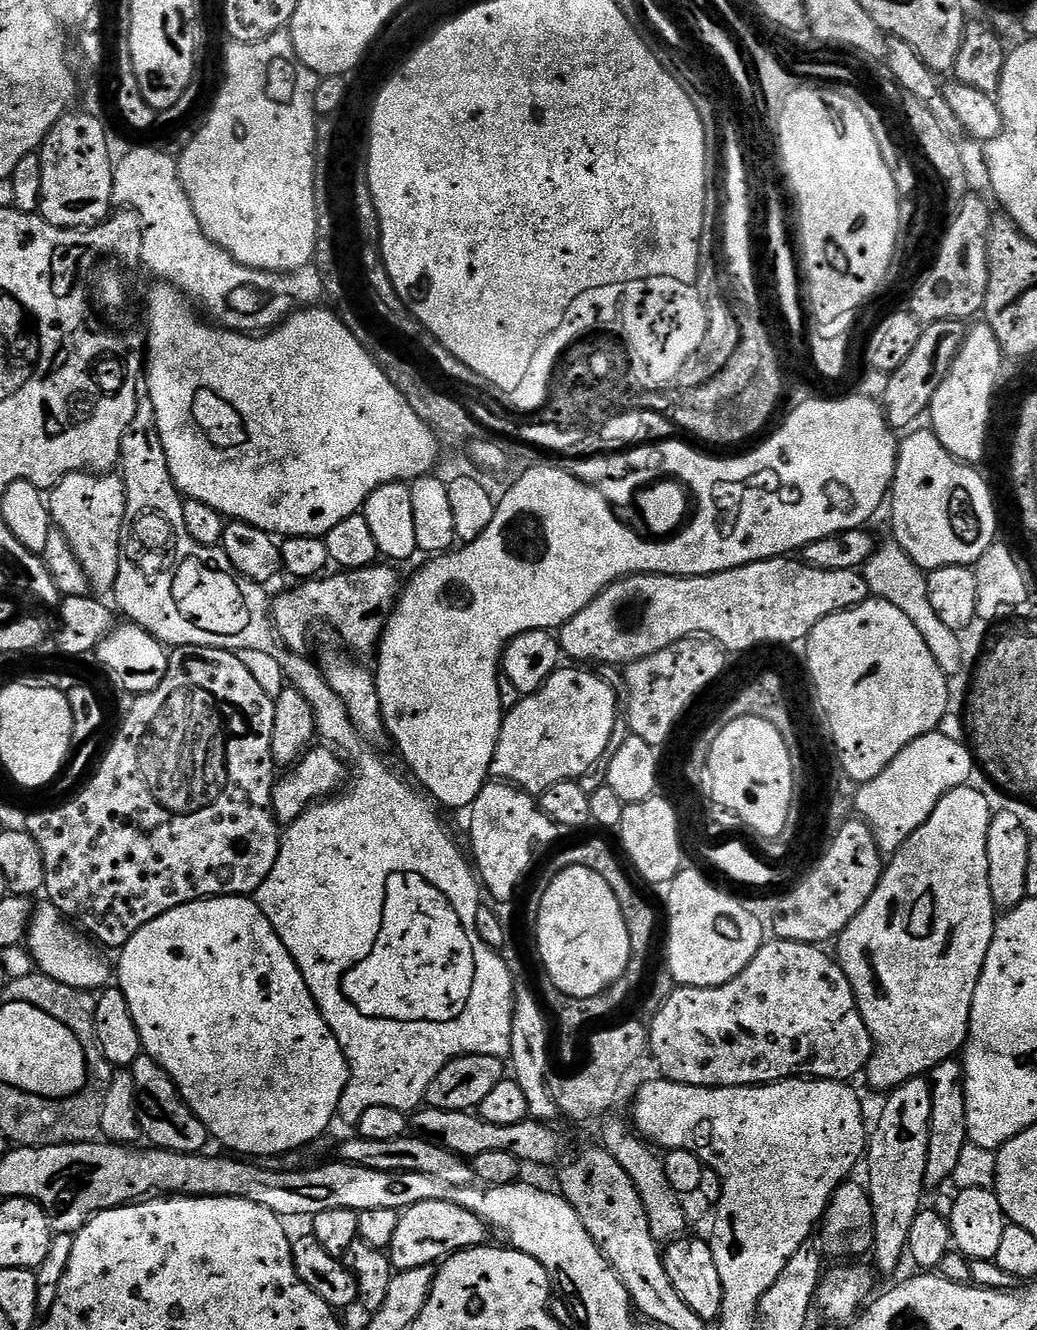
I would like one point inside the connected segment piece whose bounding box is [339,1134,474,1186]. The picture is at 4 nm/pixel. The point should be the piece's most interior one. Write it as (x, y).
(407, 1154)

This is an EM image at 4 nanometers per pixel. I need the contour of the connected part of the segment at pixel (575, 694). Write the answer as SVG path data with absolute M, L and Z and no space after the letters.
M568 667L572 668L557 668L555 674L539 690L523 697L518 706L514 706L514 710L506 713L492 759L491 775L497 781L515 784L523 792L539 797L541 792L550 790L554 782L579 781L580 776L590 770L590 766L605 759L613 743L612 735L616 732L617 689L611 688L605 680L598 678L595 671L583 672L580 669L583 667Z

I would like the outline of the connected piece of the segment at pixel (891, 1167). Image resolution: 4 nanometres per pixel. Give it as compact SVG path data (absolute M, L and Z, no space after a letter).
M916 1076L907 1080L902 1086L891 1089L887 1093L888 1101L876 1120L876 1128L871 1129L870 1139L866 1149L866 1168L868 1164L868 1180L866 1187L868 1196L872 1200L874 1210L874 1246L871 1259L876 1259L874 1268L877 1273L892 1272L903 1260L906 1260L910 1226L914 1226L914 1218L922 1211L920 1204L924 1200L926 1191L927 1151L930 1147L931 1111L934 1105L932 1097L932 1081L924 1076Z

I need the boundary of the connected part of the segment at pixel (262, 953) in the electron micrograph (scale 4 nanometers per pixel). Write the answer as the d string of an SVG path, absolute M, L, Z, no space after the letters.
M209 896L206 900L178 906L142 926L138 934L134 934L134 938L119 949L118 956L118 987L130 1006L134 1026L138 1026L143 1051L154 1057L166 1070L168 1077L176 1083L180 1095L191 1106L192 1113L208 1127L209 1137L213 1141L221 1140L228 1147L225 1149L244 1158L280 1156L283 1152L292 1152L318 1139L331 1126L332 1119L337 1119L340 1099L348 1085L348 1060L338 1038L334 1038L330 1026L326 1026L294 958L286 950L282 938L278 938L266 914L262 914L255 899L246 896Z

